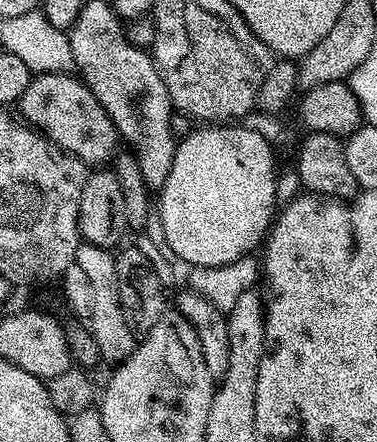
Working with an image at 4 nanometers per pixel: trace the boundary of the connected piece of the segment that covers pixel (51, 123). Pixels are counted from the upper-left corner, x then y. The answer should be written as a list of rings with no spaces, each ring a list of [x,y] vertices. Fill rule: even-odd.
[[[64,72],[34,75],[19,102],[20,108],[26,124],[36,128],[51,143],[58,144],[63,151],[82,160],[86,166],[108,165],[119,151],[117,128],[107,110],[103,110],[99,98],[95,98],[84,80],[76,75]]]

